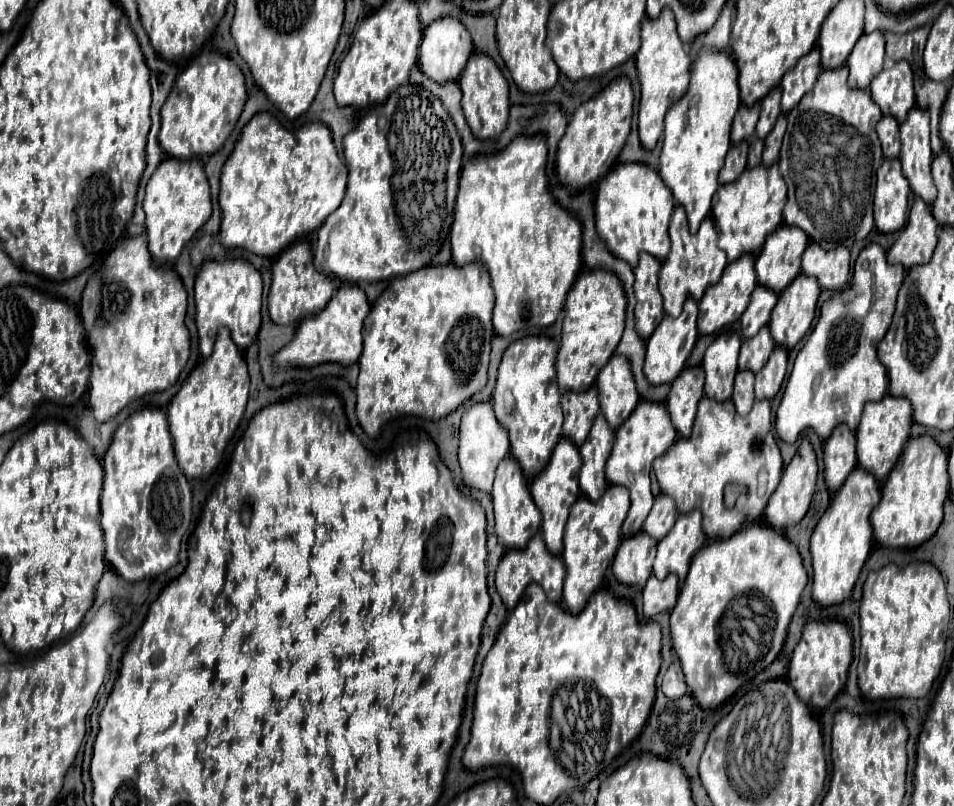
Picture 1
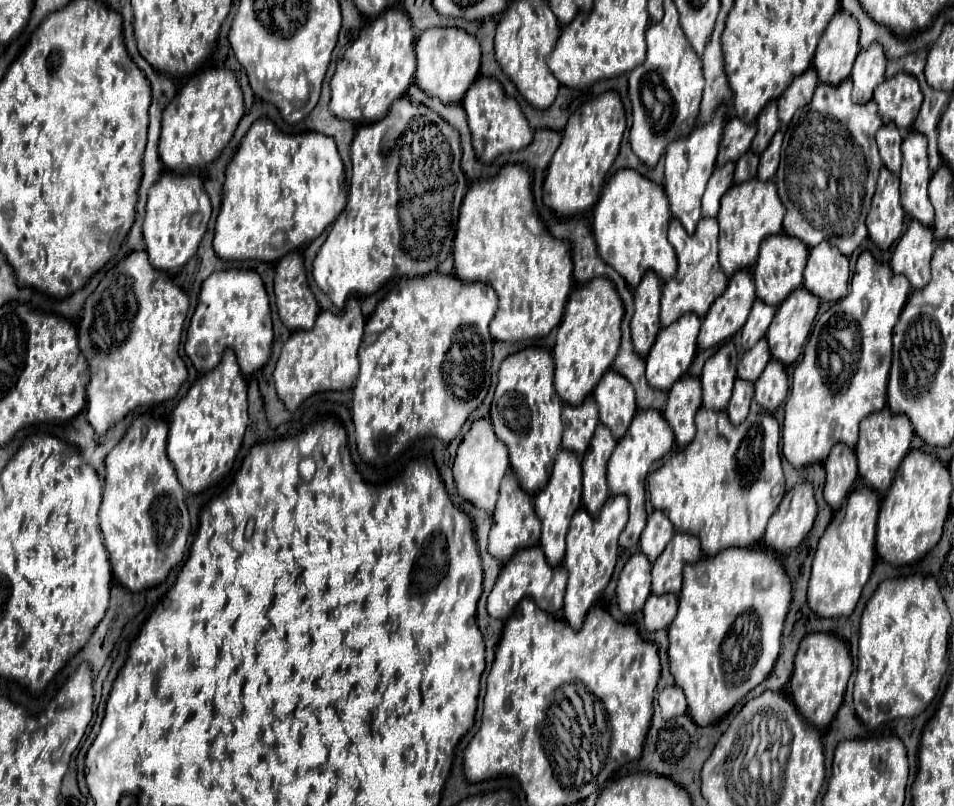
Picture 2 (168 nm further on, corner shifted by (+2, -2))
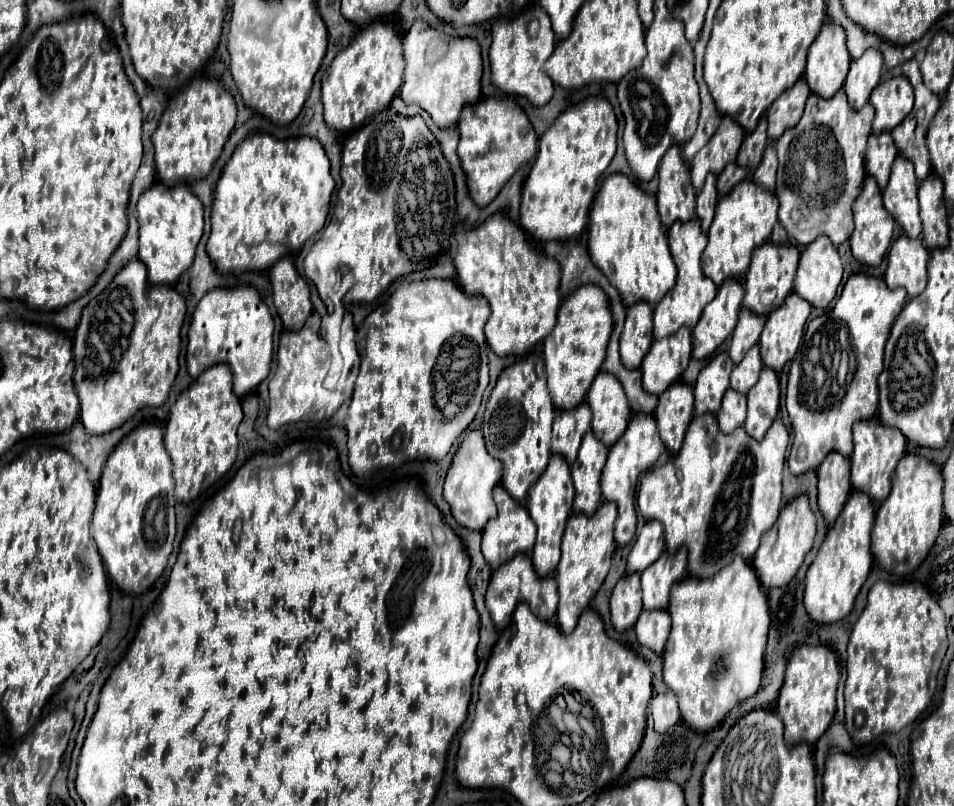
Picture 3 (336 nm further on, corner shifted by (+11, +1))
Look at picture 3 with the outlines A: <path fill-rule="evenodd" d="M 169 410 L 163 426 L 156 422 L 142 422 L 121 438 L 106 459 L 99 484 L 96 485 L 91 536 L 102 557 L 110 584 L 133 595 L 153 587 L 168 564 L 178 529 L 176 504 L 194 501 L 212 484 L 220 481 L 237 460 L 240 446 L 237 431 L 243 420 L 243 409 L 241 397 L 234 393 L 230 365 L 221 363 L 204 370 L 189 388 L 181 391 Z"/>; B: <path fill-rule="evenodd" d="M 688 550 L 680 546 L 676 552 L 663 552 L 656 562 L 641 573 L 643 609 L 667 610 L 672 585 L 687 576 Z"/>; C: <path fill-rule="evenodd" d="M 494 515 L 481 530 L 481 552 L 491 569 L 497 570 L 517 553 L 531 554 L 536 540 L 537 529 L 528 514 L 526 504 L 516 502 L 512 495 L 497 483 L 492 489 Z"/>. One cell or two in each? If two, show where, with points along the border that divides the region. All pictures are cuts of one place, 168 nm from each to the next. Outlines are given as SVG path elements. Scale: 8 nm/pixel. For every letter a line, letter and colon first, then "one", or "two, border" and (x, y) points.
A: two, border (163, 425), (162, 440), (172, 464), (173, 495), (176, 503)
B: one
C: one

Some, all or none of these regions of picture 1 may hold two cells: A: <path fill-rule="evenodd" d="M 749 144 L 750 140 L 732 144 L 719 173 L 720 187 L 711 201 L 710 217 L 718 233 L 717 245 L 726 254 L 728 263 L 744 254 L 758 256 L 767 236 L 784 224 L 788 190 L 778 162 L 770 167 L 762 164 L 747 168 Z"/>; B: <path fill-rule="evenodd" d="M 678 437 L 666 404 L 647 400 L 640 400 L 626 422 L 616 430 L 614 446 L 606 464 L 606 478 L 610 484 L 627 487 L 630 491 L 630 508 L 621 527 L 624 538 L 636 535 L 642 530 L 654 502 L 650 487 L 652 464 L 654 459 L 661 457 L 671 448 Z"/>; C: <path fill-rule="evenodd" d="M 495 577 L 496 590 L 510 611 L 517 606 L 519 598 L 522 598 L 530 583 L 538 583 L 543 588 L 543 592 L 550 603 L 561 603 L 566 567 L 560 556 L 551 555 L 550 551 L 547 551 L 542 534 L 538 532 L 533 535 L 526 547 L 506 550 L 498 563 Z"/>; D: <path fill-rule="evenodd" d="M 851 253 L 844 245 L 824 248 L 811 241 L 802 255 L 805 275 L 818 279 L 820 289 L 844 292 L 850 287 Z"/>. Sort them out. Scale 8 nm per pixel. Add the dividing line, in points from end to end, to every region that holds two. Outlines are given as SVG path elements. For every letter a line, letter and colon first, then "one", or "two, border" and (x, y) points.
A: two, border (746, 167), (735, 180), (720, 185)
B: one
C: one
D: one

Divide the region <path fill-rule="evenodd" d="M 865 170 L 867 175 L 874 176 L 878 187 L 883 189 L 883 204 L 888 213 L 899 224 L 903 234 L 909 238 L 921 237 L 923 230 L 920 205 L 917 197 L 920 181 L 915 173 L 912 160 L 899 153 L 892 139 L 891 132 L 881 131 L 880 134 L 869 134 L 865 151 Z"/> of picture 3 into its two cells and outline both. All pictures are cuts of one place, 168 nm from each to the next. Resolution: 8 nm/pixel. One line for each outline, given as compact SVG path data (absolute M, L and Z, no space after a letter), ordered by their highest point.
M891 132L869 134L865 151L865 170L867 175L874 176L878 187L887 186L891 174L891 166L898 156L898 147L892 139Z
M898 153L891 166L887 186L883 188L883 204L909 238L921 237L923 230L920 205L917 197L920 181L912 160Z

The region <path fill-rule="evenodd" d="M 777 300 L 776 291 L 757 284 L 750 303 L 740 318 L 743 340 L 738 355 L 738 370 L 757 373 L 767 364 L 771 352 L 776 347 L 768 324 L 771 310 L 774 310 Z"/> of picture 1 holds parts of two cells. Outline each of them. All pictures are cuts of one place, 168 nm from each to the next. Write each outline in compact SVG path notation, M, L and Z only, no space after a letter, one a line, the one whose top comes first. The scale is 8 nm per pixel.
M757 284L747 309L741 314L740 329L743 339L755 336L764 326L768 326L771 310L774 310L777 300L776 291Z
M764 326L758 334L743 339L738 355L738 370L749 370L757 373L769 360L776 343L771 338L769 326Z

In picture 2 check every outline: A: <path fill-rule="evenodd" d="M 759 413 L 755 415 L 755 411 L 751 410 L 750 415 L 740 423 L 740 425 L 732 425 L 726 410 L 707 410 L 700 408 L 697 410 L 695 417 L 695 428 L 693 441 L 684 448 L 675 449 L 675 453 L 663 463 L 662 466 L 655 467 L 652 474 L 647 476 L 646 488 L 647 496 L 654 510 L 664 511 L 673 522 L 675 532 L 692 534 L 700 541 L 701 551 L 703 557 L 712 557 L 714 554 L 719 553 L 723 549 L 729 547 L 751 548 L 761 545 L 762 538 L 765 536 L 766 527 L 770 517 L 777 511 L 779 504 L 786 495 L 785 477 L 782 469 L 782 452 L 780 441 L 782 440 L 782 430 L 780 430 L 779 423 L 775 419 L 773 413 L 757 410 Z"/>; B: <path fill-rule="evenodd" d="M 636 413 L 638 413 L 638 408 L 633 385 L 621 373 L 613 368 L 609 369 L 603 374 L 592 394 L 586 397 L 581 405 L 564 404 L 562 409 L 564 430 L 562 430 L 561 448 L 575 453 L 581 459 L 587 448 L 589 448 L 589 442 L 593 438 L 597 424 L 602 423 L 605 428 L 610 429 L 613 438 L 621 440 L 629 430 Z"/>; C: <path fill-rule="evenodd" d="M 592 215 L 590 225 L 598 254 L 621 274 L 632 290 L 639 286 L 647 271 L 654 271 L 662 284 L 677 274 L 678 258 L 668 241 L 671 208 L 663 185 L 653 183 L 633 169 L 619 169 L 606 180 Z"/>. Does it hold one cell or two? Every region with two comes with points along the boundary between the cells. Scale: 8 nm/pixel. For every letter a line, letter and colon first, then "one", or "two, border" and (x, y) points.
A: one
B: two, border (591, 394), (597, 405), (600, 422)
C: one

